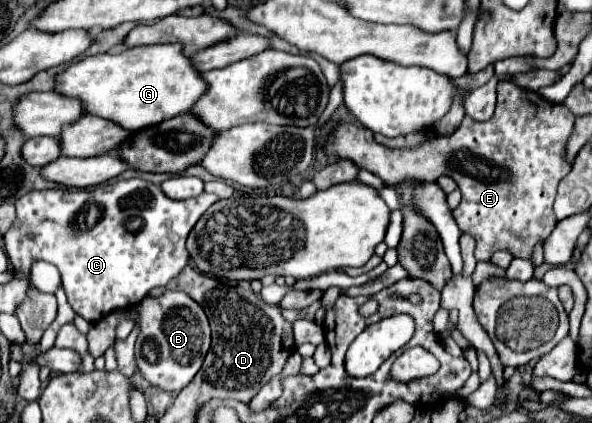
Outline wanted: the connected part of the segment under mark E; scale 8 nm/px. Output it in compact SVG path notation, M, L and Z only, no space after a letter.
M500 81L500 83L498 83L498 103L496 103L496 111L494 111L492 119L488 119L488 121L484 121L484 123L474 121L472 117L466 115L466 117L462 119L460 127L458 127L452 135L448 135L448 137L434 137L432 141L424 143L424 145L418 147L418 149L386 149L386 147L382 147L382 145L378 145L378 143L374 141L372 131L362 129L362 127L356 127L356 125L340 125L340 127L336 127L334 135L328 139L326 151L328 151L328 153L334 153L334 155L340 155L340 157L352 159L358 167L364 167L364 169L368 169L370 173L378 175L386 185L398 185L398 183L404 181L406 177L416 177L416 179L420 179L420 181L432 181L432 177L450 175L450 177L458 183L458 189L462 191L462 201L460 201L460 205L458 205L452 213L454 213L454 219L456 219L460 231L462 231L462 233L468 233L468 235L472 235L472 237L476 239L476 259L478 259L478 261L490 261L490 257L492 257L496 251L500 251L500 249L508 249L508 251L512 251L514 257L520 257L520 259L532 259L536 243L540 243L540 241L544 243L544 241L550 237L550 233L552 233L552 229L556 227L556 223L558 223L558 221L556 221L556 215L554 215L554 211L552 211L552 203L554 203L556 187L558 187L560 179L562 179L564 175L568 175L568 171L570 171L570 167L572 167L572 165L568 163L568 159L566 159L566 143L568 143L570 135L572 135L572 129L574 129L574 115L568 111L566 105L562 105L562 103L550 103L550 101L546 101L542 95L538 95L536 91L520 89L520 87L518 87L516 83L512 83L512 81Z

